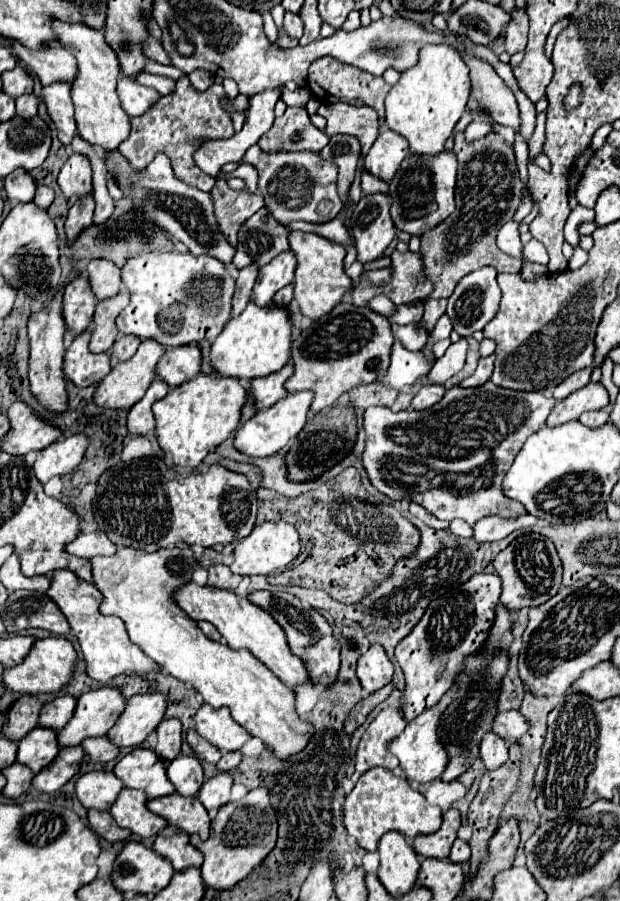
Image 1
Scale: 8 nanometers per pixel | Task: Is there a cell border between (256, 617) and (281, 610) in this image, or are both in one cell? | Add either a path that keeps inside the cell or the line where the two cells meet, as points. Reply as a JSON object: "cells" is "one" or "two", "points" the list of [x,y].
{"cells":"two","points":[[246,596],[251,603],[270,613],[283,628],[292,654],[298,655],[303,659],[304,664],[307,666],[308,674],[311,676],[312,684]]}

